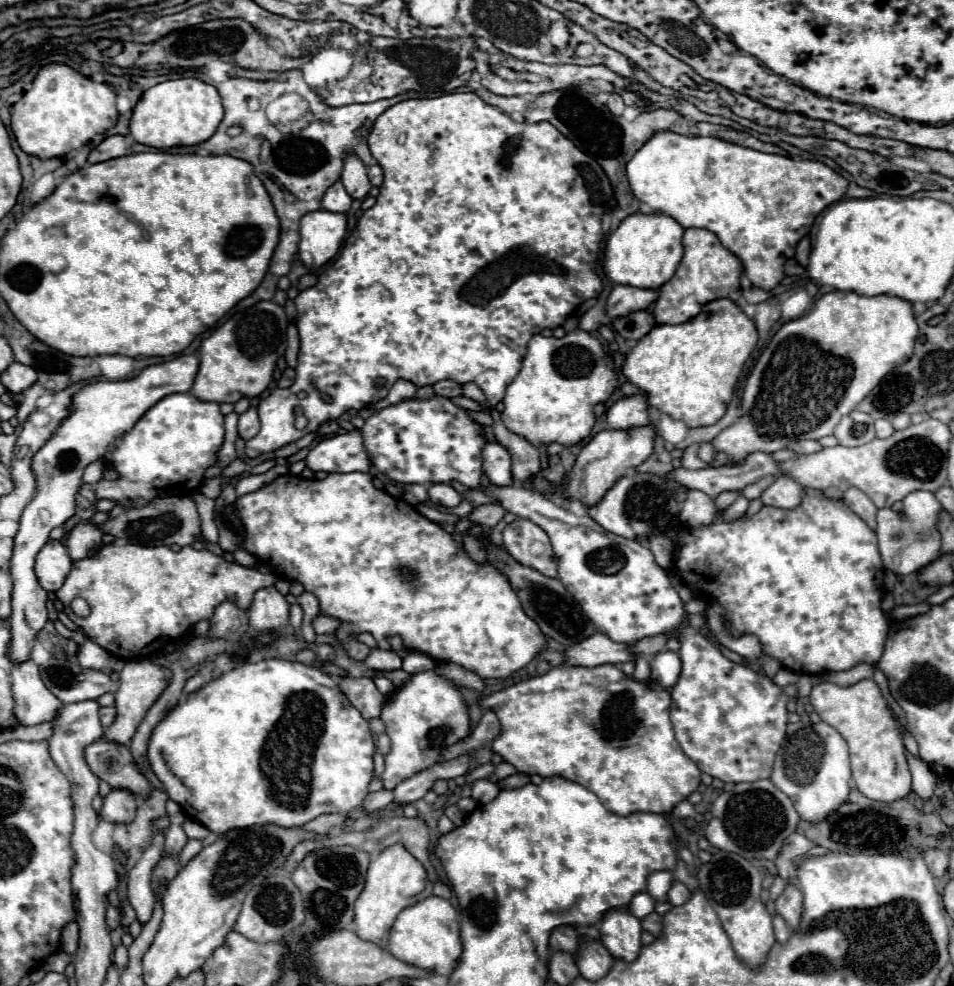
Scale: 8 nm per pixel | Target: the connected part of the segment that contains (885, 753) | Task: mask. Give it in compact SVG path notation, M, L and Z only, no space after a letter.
M863 679L849 687L839 687L835 683L823 681L811 689L809 703L813 705L819 719L831 725L845 739L849 747L855 787L859 789L861 795L883 803L893 803L909 797L913 789L911 771L905 757L903 729L899 727L895 711L889 707L873 679Z

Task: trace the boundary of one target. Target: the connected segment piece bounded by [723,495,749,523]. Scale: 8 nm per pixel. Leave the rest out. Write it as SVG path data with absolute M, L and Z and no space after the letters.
M743 495L727 509L727 511L723 511L723 517L725 517L725 521L723 523L727 523L727 521L737 521L741 515L745 515L747 513L747 507L749 507L749 499L745 499Z

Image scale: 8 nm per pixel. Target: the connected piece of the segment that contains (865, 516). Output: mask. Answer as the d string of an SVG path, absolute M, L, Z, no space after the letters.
M847 489L843 493L843 501L845 501L845 505L853 513L857 513L869 525L869 529L875 531L875 513L877 513L877 507L873 505L873 501L865 493L859 493L859 489Z

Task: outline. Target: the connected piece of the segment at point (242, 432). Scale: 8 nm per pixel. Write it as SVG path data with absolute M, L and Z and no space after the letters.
M255 409L245 411L243 415L239 415L239 437L243 441L253 439L259 433L259 417Z

